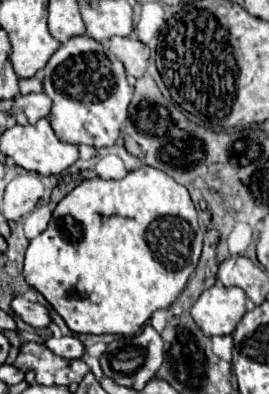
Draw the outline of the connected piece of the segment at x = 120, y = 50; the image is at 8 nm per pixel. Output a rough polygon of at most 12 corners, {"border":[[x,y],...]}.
{"border":[[110,38],[128,76],[146,72],[150,48],[138,38]]}

